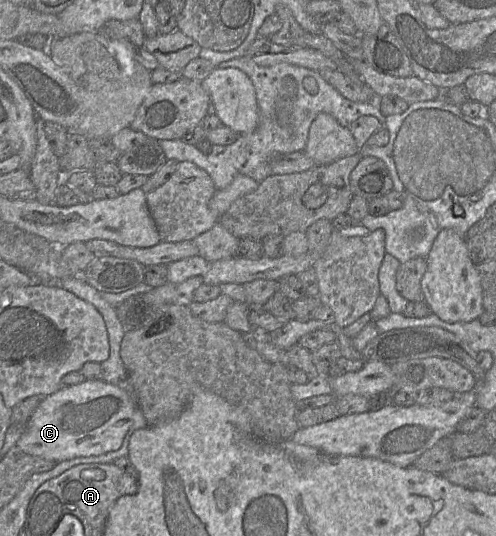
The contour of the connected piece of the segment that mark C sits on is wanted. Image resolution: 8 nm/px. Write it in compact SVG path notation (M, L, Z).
M85 380L46 396L16 443L23 452L62 462L118 450L132 425L136 400L125 390L102 380Z

